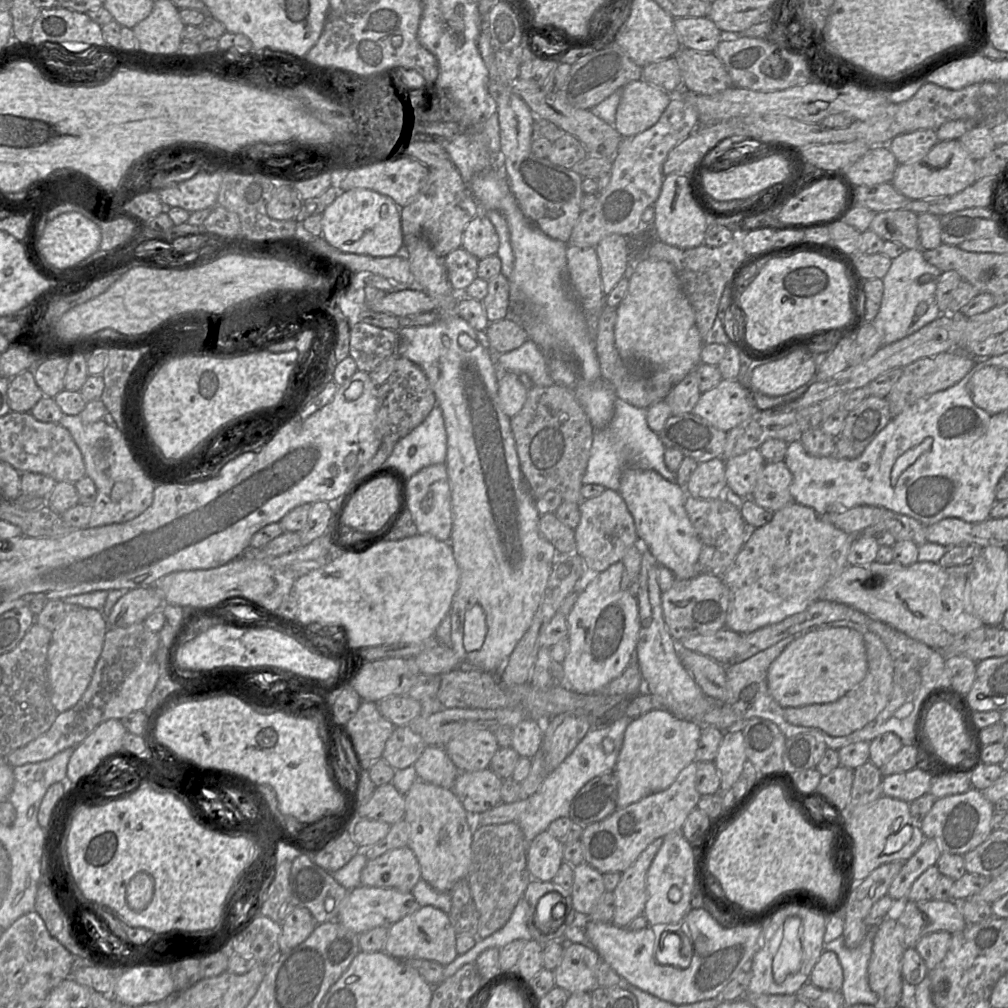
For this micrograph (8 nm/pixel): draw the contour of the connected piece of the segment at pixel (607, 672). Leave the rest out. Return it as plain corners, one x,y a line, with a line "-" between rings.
616,562
603,572
592,574
585,588
578,593
576,601
566,616
569,652
562,662
565,685
579,694
593,694
619,677
630,663
635,653
639,637
640,619
636,596
620,588
625,566

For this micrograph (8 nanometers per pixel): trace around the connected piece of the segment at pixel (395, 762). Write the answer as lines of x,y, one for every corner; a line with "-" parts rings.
408,725
397,726
388,738
381,758
394,770
402,770
414,765
425,748
422,737

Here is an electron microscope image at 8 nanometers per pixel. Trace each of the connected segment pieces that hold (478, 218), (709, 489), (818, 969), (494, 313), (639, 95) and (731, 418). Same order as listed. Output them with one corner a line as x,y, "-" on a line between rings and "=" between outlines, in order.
480,212
465,227
462,247
478,260
498,251
499,237
487,215
=
717,457
698,463
685,486
687,495
697,499
722,498
724,490
728,488
725,461
722,457
=
823,951
811,971
809,983
821,989
841,990
843,985
843,970
837,955
833,951
=
502,273
488,281
487,295
482,304
489,323
510,316
509,290
509,279
=
641,79
621,89
614,128
623,139
631,138
659,120
672,95
=
722,379
718,385
701,394
692,413
728,432
753,411
744,389
731,379

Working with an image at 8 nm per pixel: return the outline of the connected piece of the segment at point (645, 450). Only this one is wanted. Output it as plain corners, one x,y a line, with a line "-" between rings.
616,398
614,415
603,429
594,431
590,456
583,484
599,484
606,489
618,491
623,473
628,468
653,470
668,481
675,481
676,473
670,471
664,461
665,446
658,433
652,431
646,420
647,409
635,407

